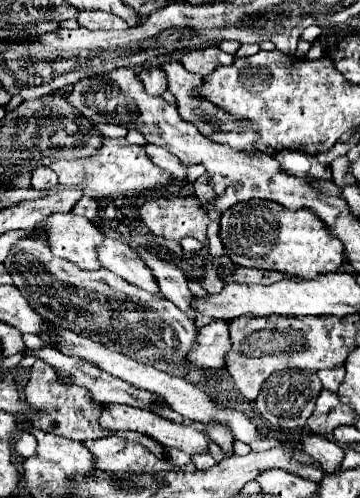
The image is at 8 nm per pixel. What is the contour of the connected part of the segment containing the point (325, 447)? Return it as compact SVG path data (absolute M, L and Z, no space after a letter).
M300 434L300 444L304 446L304 452L310 454L326 474L336 474L342 468L344 460L344 450L338 444L332 444L324 436L310 436L310 434Z

